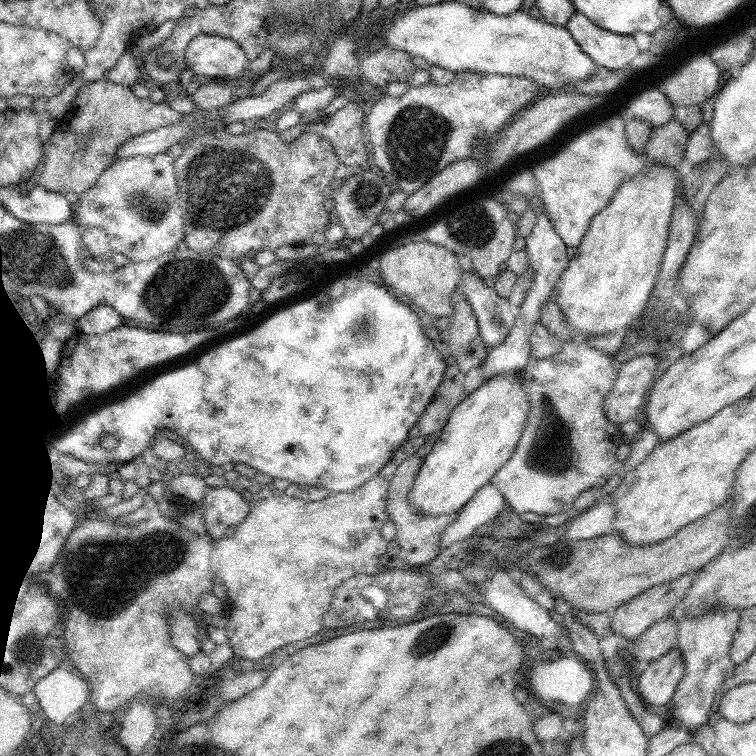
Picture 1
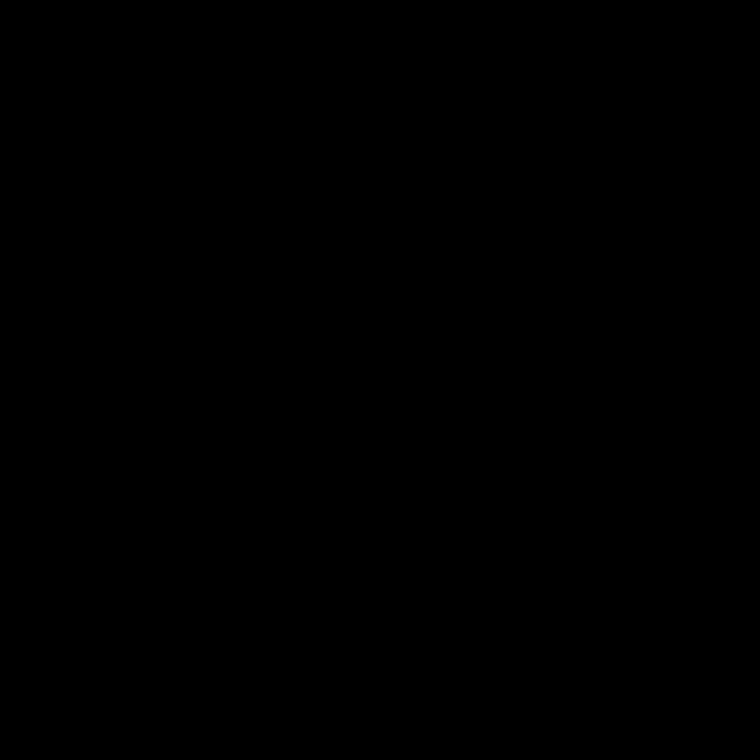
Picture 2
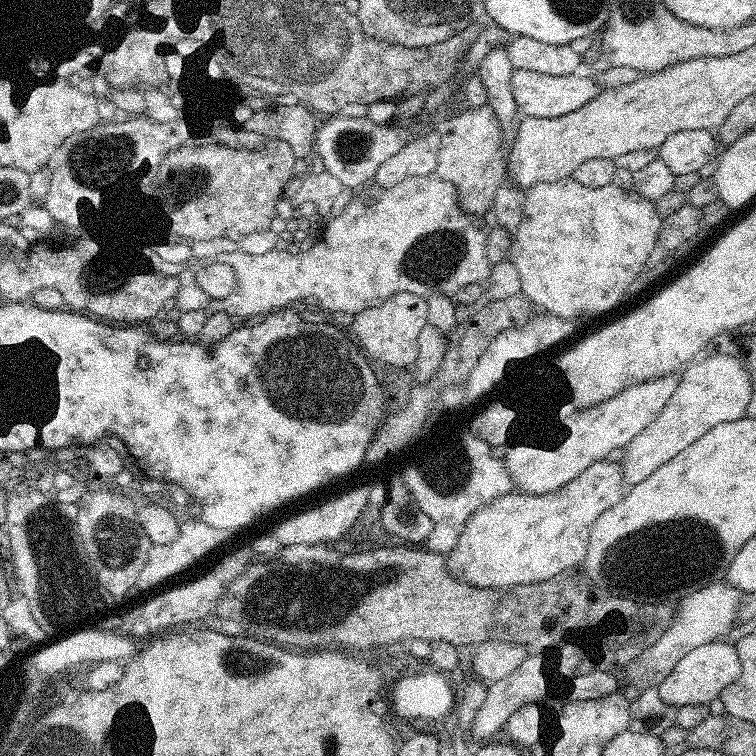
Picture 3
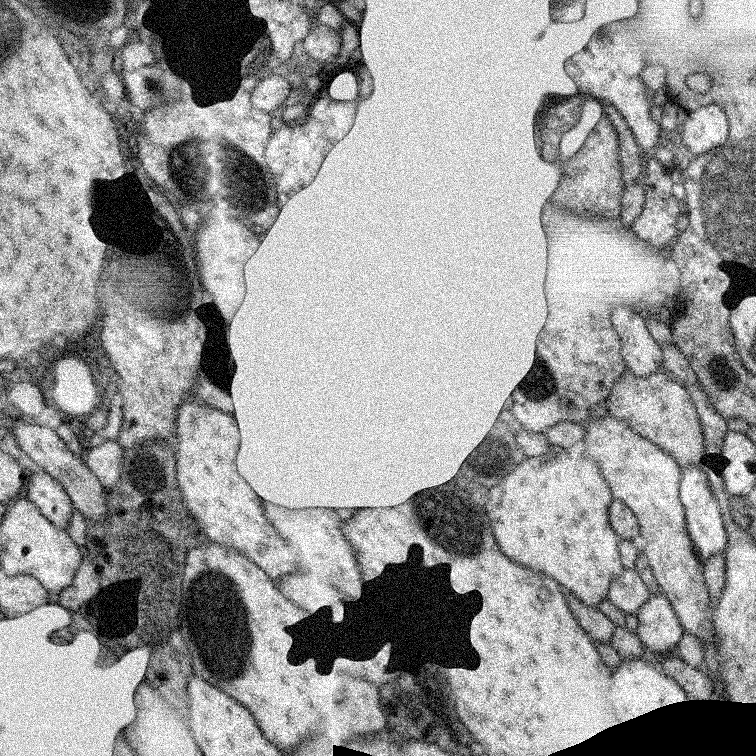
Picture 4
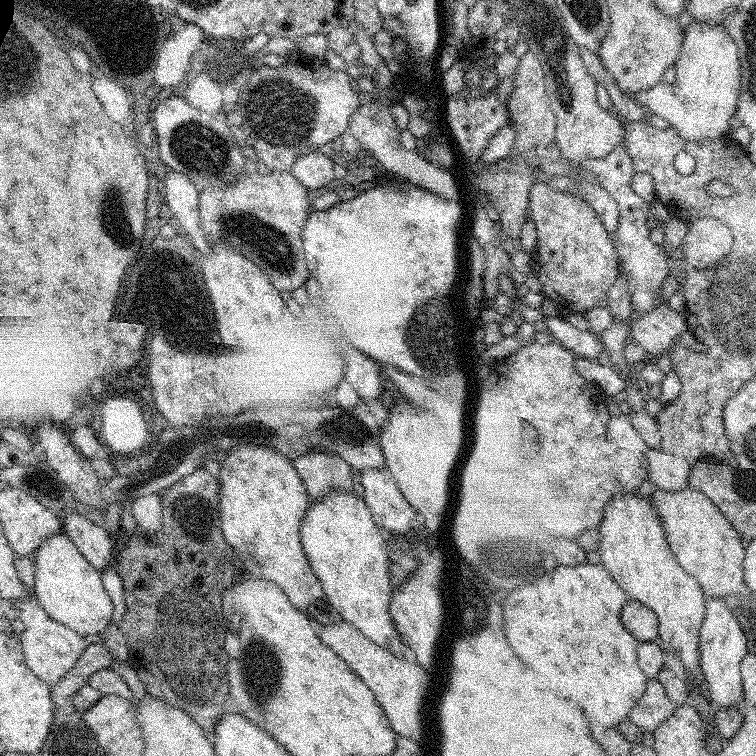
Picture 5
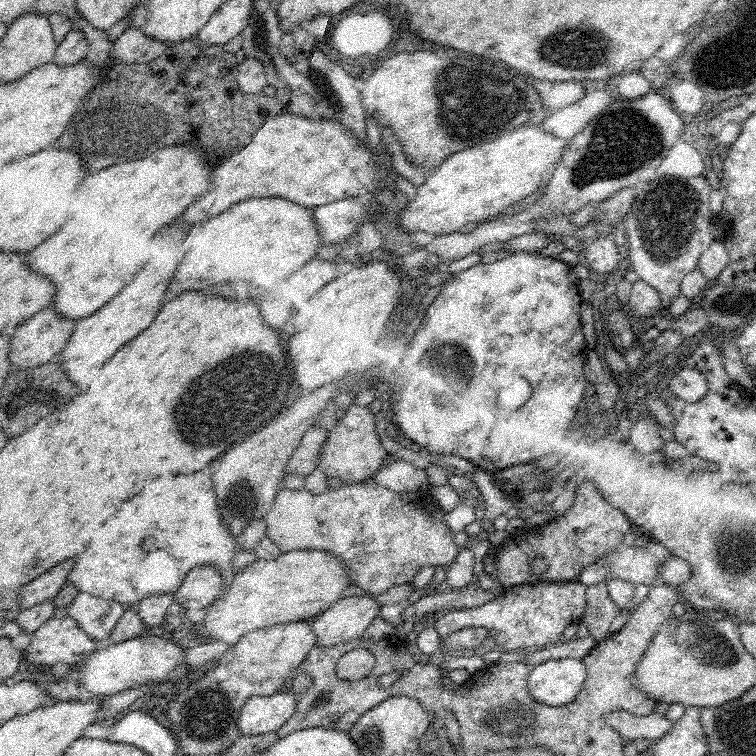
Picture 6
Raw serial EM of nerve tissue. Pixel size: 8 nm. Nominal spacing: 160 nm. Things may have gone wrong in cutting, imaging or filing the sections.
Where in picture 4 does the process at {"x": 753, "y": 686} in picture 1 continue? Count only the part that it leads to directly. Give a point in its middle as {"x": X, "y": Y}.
{"x": 23, "y": 600}

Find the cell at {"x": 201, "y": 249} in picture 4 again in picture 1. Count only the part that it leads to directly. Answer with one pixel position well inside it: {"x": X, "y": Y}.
{"x": 482, "y": 432}

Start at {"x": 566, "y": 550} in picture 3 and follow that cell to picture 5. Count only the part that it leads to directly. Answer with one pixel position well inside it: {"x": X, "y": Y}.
{"x": 263, "y": 496}

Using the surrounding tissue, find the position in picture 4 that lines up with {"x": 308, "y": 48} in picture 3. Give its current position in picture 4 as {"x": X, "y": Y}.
{"x": 734, "y": 231}

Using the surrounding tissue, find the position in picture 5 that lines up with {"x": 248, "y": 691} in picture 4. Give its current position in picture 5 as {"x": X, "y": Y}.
{"x": 290, "y": 754}

